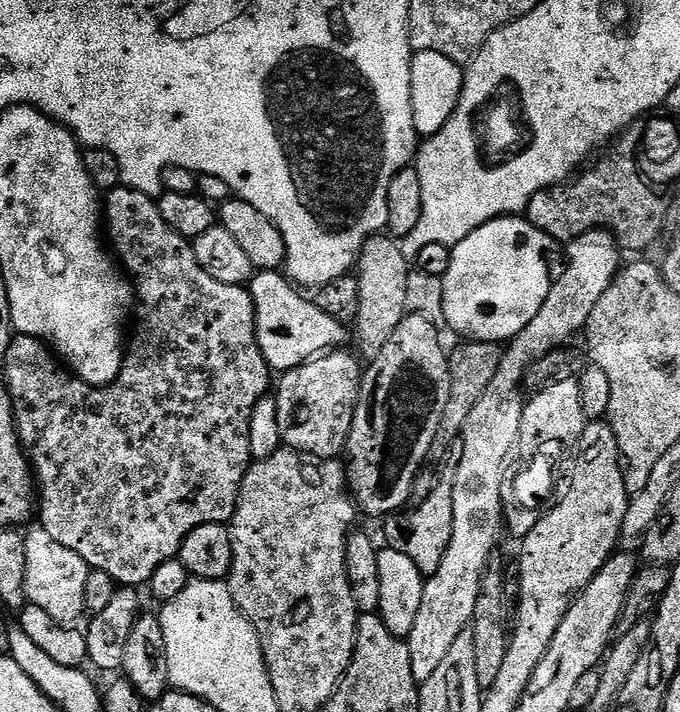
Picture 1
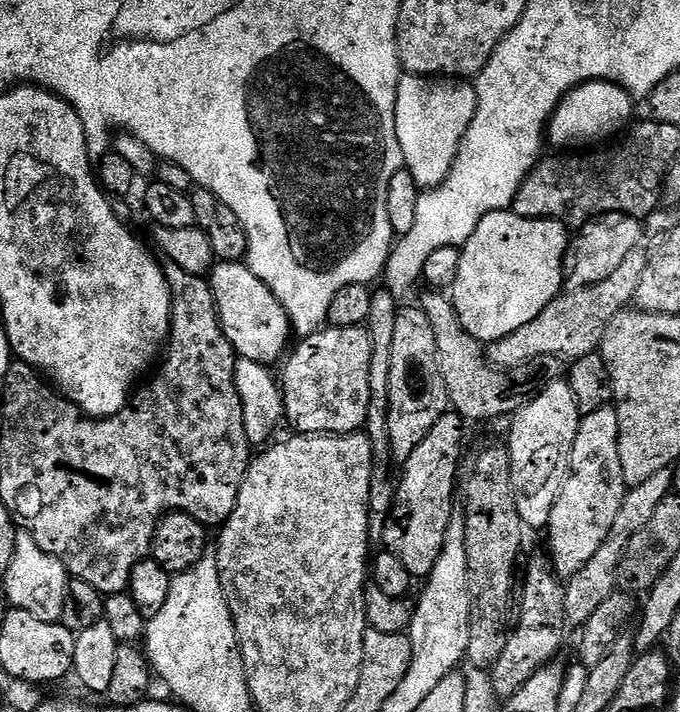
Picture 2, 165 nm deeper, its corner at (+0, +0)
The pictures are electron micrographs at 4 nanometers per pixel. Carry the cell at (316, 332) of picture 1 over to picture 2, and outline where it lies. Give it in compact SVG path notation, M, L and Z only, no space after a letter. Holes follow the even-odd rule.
M220 262L210 273L212 293L216 299L216 314L226 338L232 343L239 359L272 366L289 351L288 339L293 339L292 321L278 298L252 273L244 262Z

